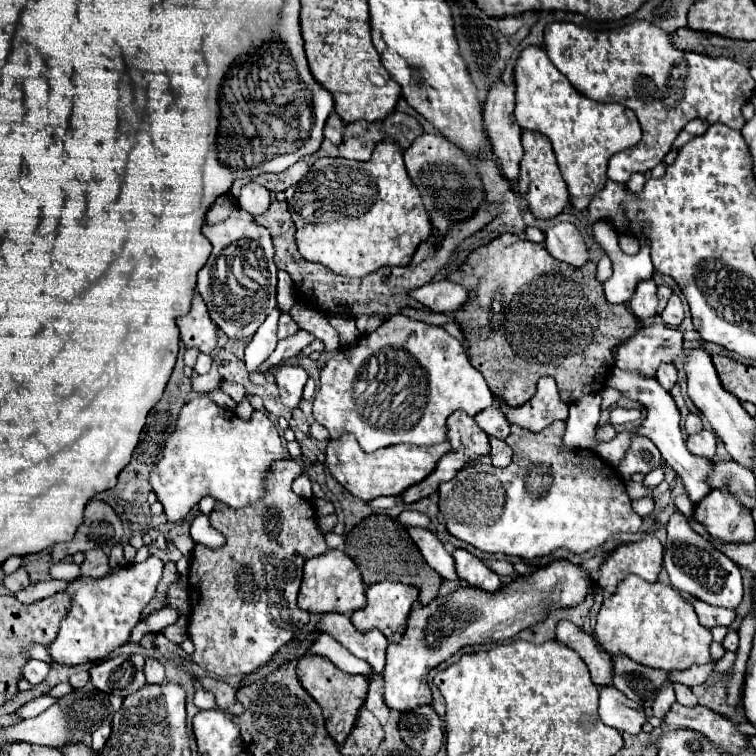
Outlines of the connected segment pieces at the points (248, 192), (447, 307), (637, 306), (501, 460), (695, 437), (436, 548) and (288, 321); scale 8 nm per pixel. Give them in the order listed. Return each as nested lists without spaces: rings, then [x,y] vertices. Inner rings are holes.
[[[249,182],[249,184],[245,184],[245,186],[241,188],[241,194],[239,194],[239,198],[237,198],[237,204],[239,204],[239,208],[251,212],[253,216],[259,216],[259,214],[263,214],[263,212],[269,208],[269,204],[271,204],[269,190],[263,188],[263,186],[257,184],[257,182]]]
[[[451,280],[429,282],[411,292],[411,296],[415,296],[415,300],[431,308],[433,312],[457,312],[463,302],[467,302],[467,290]]]
[[[653,280],[639,282],[633,298],[629,300],[629,308],[641,322],[657,316],[657,286]]]
[[[489,438],[489,442],[491,442],[491,464],[495,464],[495,466],[507,466],[511,462],[513,450],[507,446],[505,440]]]
[[[701,430],[697,434],[691,434],[687,438],[687,448],[689,452],[697,454],[697,456],[707,456],[713,458],[715,456],[715,434],[711,430]]]
[[[409,528],[409,536],[413,542],[419,546],[425,562],[445,580],[461,582],[457,570],[455,570],[455,560],[453,556],[443,548],[443,542],[429,530],[425,528]]]
[[[281,314],[281,318],[279,318],[279,332],[277,332],[277,336],[279,336],[279,338],[287,338],[287,334],[297,332],[297,330],[299,330],[299,326],[295,324],[295,320],[293,320],[289,314]]]

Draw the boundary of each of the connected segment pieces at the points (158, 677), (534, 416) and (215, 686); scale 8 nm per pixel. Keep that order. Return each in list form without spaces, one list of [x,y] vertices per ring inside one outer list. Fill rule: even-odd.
[[[147,656],[145,676],[147,676],[147,682],[151,682],[151,684],[161,684],[161,682],[165,680],[165,666],[163,666],[157,658]]]
[[[551,378],[539,380],[537,392],[529,402],[511,408],[503,400],[499,400],[499,410],[511,424],[517,424],[531,432],[541,432],[555,420],[567,420],[567,404],[559,398],[555,380]]]
[[[201,676],[199,682],[203,684],[203,688],[207,688],[209,692],[215,694],[217,704],[219,704],[221,710],[227,710],[229,706],[233,706],[233,704],[237,702],[237,698],[235,698],[235,688],[231,688],[229,684],[219,682],[219,680],[213,680],[213,678],[209,678],[209,676]]]

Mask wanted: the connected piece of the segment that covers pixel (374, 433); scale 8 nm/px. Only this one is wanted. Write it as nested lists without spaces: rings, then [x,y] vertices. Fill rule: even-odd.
[[[403,314],[387,318],[375,332],[361,336],[355,348],[341,348],[321,370],[319,392],[313,400],[313,416],[323,424],[331,440],[345,432],[355,434],[365,452],[393,444],[433,446],[445,440],[445,420],[455,410],[465,410],[469,416],[479,414],[495,402],[483,374],[471,366],[467,350],[443,326],[425,324]]]

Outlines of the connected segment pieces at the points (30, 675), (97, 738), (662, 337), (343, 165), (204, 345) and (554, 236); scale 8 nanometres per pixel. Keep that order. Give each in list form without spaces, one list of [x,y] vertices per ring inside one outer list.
[[[33,658],[27,660],[25,666],[21,668],[23,678],[29,680],[31,684],[39,684],[39,682],[43,682],[45,676],[47,676],[47,672],[49,672],[49,664],[43,662],[43,660],[33,660]]]
[[[103,725],[99,728],[99,730],[95,730],[92,734],[92,748],[95,748],[97,752],[105,746],[105,742],[107,742],[109,736],[111,734],[111,725]]]
[[[665,324],[643,326],[615,352],[615,366],[647,376],[647,362],[677,362],[683,358],[683,332]]]
[[[383,140],[375,146],[371,160],[359,162],[349,158],[319,158],[305,180],[291,186],[287,192],[289,212],[297,226],[297,246],[303,258],[319,262],[341,276],[367,276],[385,266],[403,266],[411,260],[415,248],[431,236],[431,216],[423,204],[421,192],[409,178],[403,164],[403,150],[393,140]]]
[[[199,292],[193,294],[193,302],[191,302],[189,314],[177,318],[177,326],[179,326],[179,332],[181,332],[181,342],[187,348],[195,346],[195,348],[199,348],[205,354],[211,354],[215,350],[219,328],[211,320],[207,304],[199,296]]]
[[[559,222],[545,232],[545,248],[549,254],[571,266],[581,266],[589,260],[583,236],[571,222]]]

